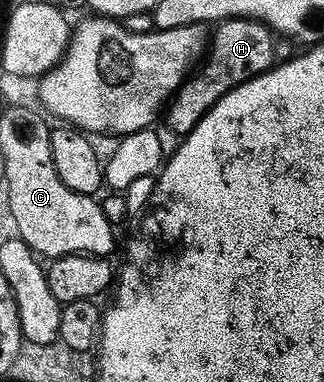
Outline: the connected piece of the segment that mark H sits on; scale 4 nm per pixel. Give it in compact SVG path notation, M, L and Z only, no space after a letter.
M225 20L214 25L209 51L198 65L197 71L183 81L173 97L173 102L166 105L165 123L177 133L189 133L197 126L200 118L211 111L213 105L218 104L221 97L228 96L246 80L268 72L273 67L271 39L271 29L256 20Z

